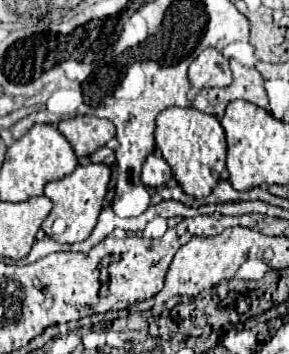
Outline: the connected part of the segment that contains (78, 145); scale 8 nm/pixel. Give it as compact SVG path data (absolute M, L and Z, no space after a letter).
M77 115L63 119L59 123L59 131L65 135L77 157L91 155L115 137L115 125L95 115Z

